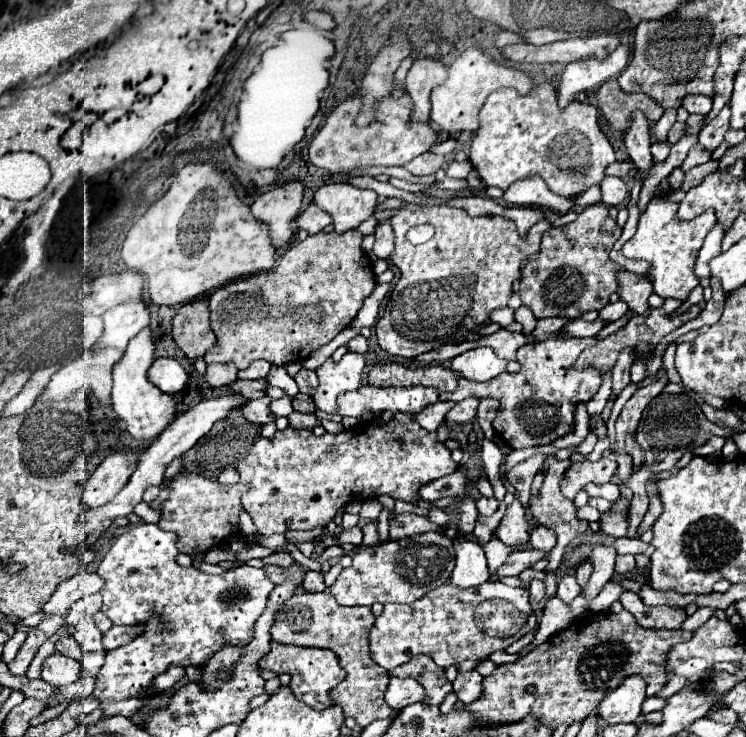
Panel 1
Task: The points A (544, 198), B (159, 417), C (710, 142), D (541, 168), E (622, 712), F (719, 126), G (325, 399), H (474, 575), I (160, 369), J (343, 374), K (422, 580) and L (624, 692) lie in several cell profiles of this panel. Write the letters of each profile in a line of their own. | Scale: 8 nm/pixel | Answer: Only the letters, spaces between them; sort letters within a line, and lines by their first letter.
A
B
C F
D
E L
G J
H
I
K

